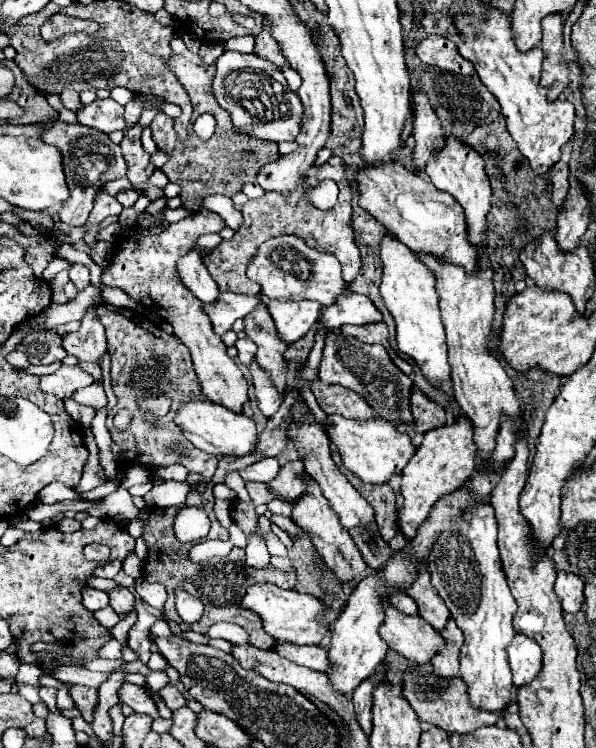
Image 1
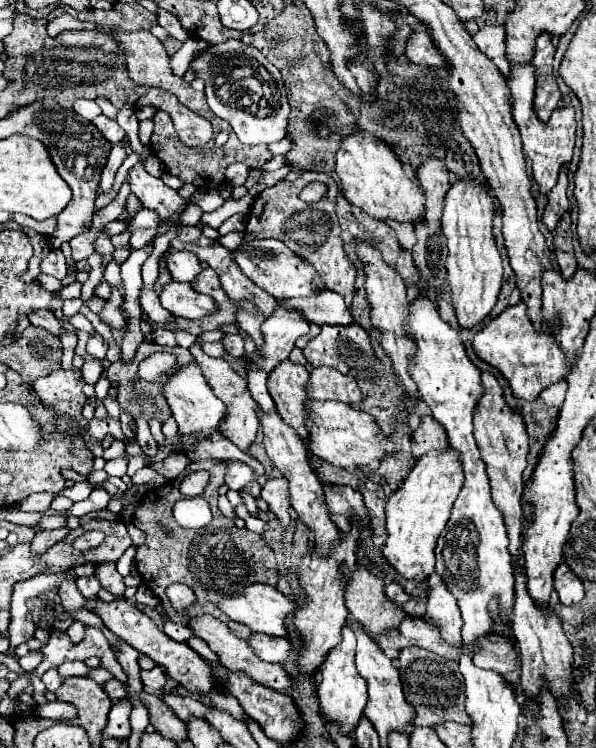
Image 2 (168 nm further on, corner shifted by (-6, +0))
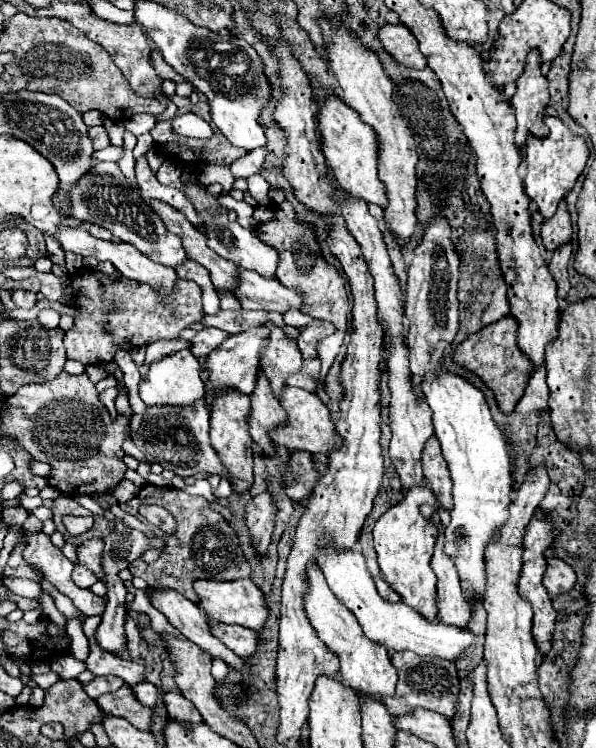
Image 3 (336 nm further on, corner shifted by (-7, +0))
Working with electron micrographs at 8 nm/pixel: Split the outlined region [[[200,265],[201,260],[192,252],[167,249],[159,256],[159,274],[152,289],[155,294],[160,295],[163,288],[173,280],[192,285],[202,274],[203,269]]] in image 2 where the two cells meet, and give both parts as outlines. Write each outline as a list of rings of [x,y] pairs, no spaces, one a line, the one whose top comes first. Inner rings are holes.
[[[167,249],[166,252],[163,252],[159,256],[159,274],[158,278],[155,279],[155,283],[153,284],[153,290],[155,294],[160,295],[163,291],[164,287],[167,287],[167,284],[170,284],[173,281],[172,275],[170,271],[168,271],[166,256],[169,254],[170,249]]]
[[[170,251],[166,256],[166,263],[173,280],[191,285],[197,282],[203,270],[200,267],[201,260],[188,251]]]

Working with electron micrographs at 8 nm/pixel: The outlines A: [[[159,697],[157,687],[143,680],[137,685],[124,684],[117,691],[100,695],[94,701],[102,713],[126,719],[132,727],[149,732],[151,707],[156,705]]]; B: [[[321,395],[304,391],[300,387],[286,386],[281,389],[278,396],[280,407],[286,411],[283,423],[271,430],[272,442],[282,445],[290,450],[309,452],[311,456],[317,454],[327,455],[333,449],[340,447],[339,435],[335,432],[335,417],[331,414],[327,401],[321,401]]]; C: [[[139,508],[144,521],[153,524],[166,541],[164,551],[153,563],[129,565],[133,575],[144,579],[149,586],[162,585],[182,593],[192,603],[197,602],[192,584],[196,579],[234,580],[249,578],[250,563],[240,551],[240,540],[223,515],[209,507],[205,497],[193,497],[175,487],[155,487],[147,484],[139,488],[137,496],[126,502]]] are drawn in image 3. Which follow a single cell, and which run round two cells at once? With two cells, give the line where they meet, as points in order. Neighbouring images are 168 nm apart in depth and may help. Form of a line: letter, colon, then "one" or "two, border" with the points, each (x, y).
A: two, border (130, 686), (132, 694), (142, 704), (150, 708)
B: one
C: two, border (140, 509), (144, 503), (155, 503), (174, 519), (175, 528), (169, 535), (163, 535)

